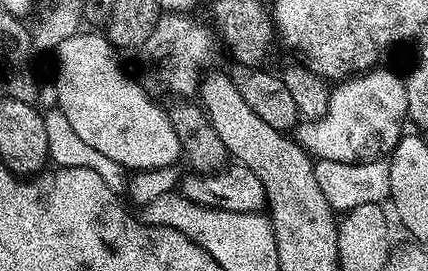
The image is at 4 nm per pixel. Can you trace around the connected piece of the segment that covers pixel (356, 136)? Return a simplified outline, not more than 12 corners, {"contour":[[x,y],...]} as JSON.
{"contour":[[404,77],[339,82],[295,140],[321,161],[391,154],[405,132]]}

